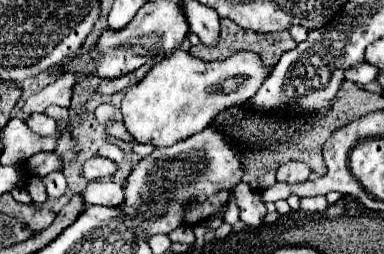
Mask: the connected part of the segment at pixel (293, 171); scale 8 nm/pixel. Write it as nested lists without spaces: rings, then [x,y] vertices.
[[[290,161],[284,163],[278,171],[276,171],[276,181],[284,181],[284,183],[302,183],[310,177],[312,169],[306,163],[300,161]]]

